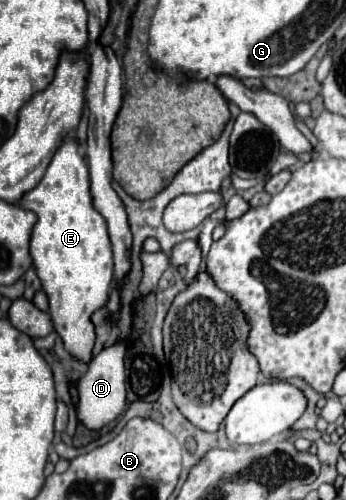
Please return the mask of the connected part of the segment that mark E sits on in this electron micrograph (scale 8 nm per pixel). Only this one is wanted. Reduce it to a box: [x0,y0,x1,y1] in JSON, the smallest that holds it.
[18,138,114,364]

